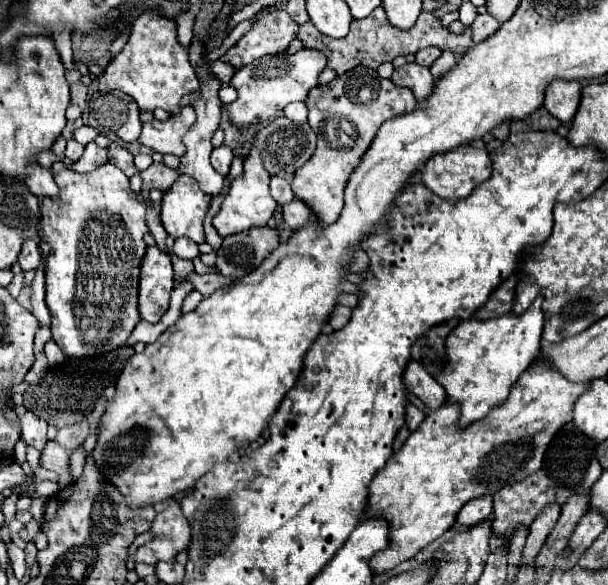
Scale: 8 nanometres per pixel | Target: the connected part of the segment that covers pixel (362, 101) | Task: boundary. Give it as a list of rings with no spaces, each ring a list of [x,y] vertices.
[[[359,65],[335,77],[331,83],[311,89],[305,105],[309,109],[309,125],[315,129],[319,141],[315,155],[295,173],[291,187],[295,197],[309,205],[317,223],[325,227],[337,221],[343,209],[345,185],[375,139],[381,123],[415,111],[417,101],[409,89],[395,87],[389,79],[379,77],[375,69]]]

